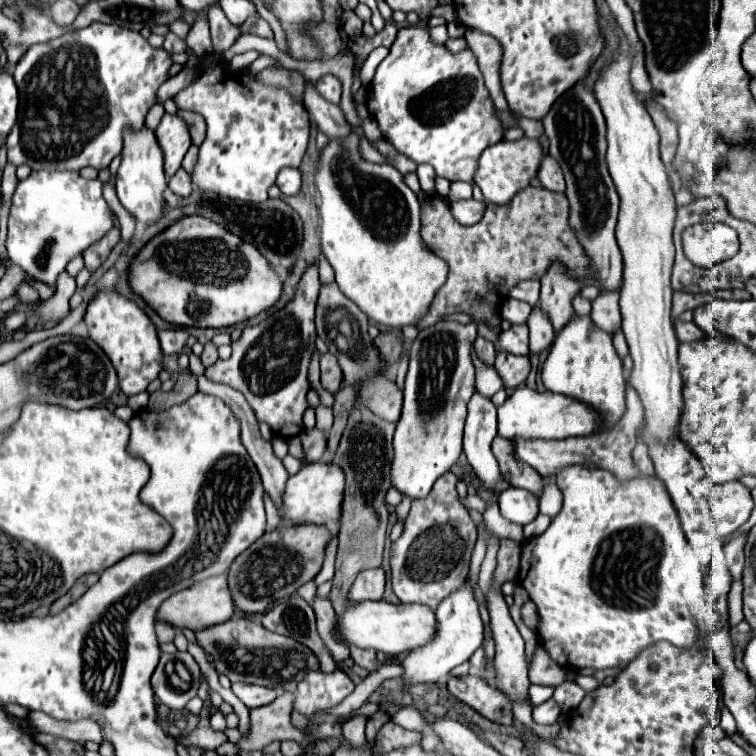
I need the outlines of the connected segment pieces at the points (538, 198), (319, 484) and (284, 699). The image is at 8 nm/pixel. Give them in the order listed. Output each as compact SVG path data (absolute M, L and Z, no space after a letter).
M530 187L530 189L520 191L508 205L488 205L484 217L472 227L460 225L452 217L450 205L440 195L434 193L422 203L422 239L438 257L442 257L448 263L450 271L448 271L446 283L438 289L438 293L430 305L428 317L424 317L424 321L420 321L418 329L434 325L436 321L440 321L442 317L452 315L452 313L468 313L472 317L472 321L478 323L478 335L496 343L498 335L502 331L498 309L500 309L502 301L508 299L508 293L514 285L518 285L524 279L540 280L542 273L546 273L548 265L556 259L564 261L574 275L592 277L588 257L586 257L584 249L580 249L580 243L576 241L572 229L568 229L568 199L564 193L552 193L548 189Z
M306 463L294 477L288 479L284 491L284 517L294 523L332 525L340 519L344 501L344 471L334 463Z
M282 693L272 703L250 709L252 711L252 731L238 743L240 749L244 751L264 749L272 741L286 741L286 739L294 739L302 743L302 747L306 749L310 743L308 737L302 731L298 731L290 721L292 703L294 703L294 695Z

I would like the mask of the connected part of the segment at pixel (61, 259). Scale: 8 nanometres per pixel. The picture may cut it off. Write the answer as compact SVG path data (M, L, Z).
M32 171L26 179L18 181L18 187L12 195L12 207L8 217L8 239L6 249L10 259L20 265L26 275L46 285L54 285L60 271L66 263L96 243L108 229L112 229L112 211L103 197L103 183L98 179L88 181L78 175L78 171Z

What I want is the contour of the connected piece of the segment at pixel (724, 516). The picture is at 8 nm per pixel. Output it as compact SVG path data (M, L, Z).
M730 481L728 485L714 485L710 495L710 513L718 537L722 541L728 539L742 523L746 523L752 507L754 501L750 489L738 481Z

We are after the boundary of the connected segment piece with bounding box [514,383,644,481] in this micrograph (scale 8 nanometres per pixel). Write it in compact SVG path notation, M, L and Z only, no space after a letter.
M630 383L626 387L626 405L628 405L626 415L610 431L598 433L598 437L596 437L596 433L592 433L592 435L568 437L568 439L560 439L560 441L546 441L546 439L528 439L528 441L524 441L524 439L514 439L516 455L522 461L526 461L532 469L536 469L542 477L556 475L566 465L586 465L586 467L610 471L620 481L636 479L636 477L640 477L640 471L638 471L638 467L636 467L636 463L632 459L632 449L636 445L634 433L636 433L638 425L642 423L644 409L642 409L638 393L630 387Z

